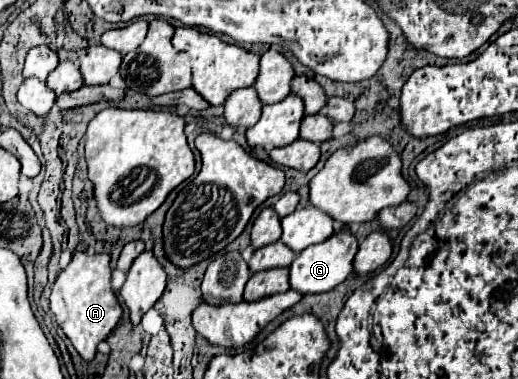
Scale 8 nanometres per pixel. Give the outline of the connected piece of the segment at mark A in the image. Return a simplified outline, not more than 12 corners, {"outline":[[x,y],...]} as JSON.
{"outline":[[73,253],[49,297],[85,361],[121,317],[109,261]]}

